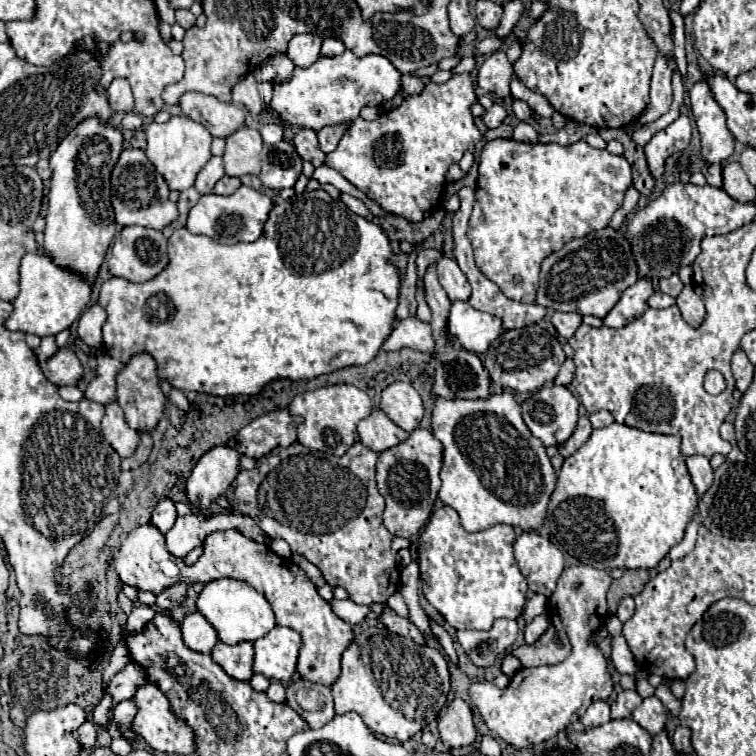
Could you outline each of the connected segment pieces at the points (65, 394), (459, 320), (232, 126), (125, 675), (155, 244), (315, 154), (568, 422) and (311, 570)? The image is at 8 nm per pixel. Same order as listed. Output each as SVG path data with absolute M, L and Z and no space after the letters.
M62 386L62 388L58 388L58 394L70 402L80 402L84 398L84 394L76 386Z
M452 302L448 314L448 336L464 350L484 354L500 334L502 322L498 318L472 308L468 302Z
M184 92L178 106L184 116L204 124L216 138L228 138L244 126L244 108L232 102L220 102L216 96Z
M128 662L110 682L110 694L114 698L114 702L122 702L128 700L136 694L136 690L140 686L148 684L148 670L144 670L144 666L136 664L136 662Z
M126 226L120 232L120 236L114 238L108 270L112 276L120 276L130 282L148 282L156 274L160 274L166 268L166 264L168 264L168 254L166 254L166 238L162 236L162 232L142 226Z
M300 128L296 132L296 136L294 136L294 146L296 146L296 152L300 154L302 160L312 162L314 166L322 166L324 164L326 154L318 148L318 138L316 138L314 130Z
M542 386L538 392L530 394L524 402L522 402L522 414L524 414L524 422L530 428L530 432L542 440L544 446L560 446L562 442L566 442L572 432L576 430L576 420L578 420L578 400L574 398L574 394L566 388L566 386Z
M294 554L292 556L292 560L308 574L308 578L316 584L316 586L324 586L326 584L326 580L324 580L324 576L322 576L322 572L312 564L312 562L308 562L304 556L300 556L300 554Z

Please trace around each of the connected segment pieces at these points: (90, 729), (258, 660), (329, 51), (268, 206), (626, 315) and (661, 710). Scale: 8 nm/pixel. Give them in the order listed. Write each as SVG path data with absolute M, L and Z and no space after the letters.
M86 720L86 722L80 726L78 734L80 734L80 738L78 738L78 740L80 740L82 748L92 750L92 748L96 746L96 726L94 726L90 720Z
M274 626L266 636L254 642L254 672L268 680L286 682L296 672L300 634L292 628Z
M326 38L322 42L322 50L320 50L320 56L338 56L346 50L344 42L338 40L338 38Z
M240 186L230 196L206 194L198 200L198 204L188 214L188 232L204 234L220 244L238 244L238 242L254 242L260 238L264 222L268 220L268 212L272 210L272 200L254 188Z
M638 278L638 282L624 290L622 298L604 318L604 326L622 328L630 324L634 318L642 316L648 310L648 298L654 294L654 286L650 278Z
M656 696L646 698L646 700L634 710L634 714L632 714L632 718L634 718L644 730L648 730L650 736L656 736L656 734L660 734L660 730L664 730L666 716L668 716L668 712L666 712L664 704L662 704Z

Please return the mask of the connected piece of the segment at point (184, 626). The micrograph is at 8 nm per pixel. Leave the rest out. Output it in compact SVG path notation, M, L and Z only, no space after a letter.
M200 612L188 614L184 618L184 622L180 624L180 630L184 636L184 644L196 652L202 652L202 654L210 654L218 642L216 630Z

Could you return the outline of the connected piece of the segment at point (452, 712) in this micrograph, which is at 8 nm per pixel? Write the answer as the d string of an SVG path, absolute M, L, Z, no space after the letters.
M454 698L446 708L446 714L438 720L438 732L444 746L450 750L474 744L476 726L472 720L470 706L464 700Z

